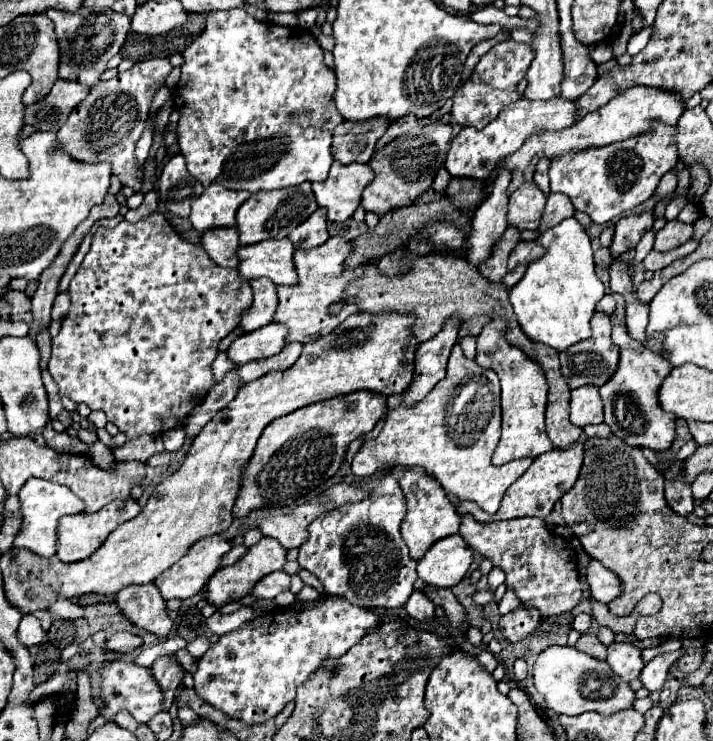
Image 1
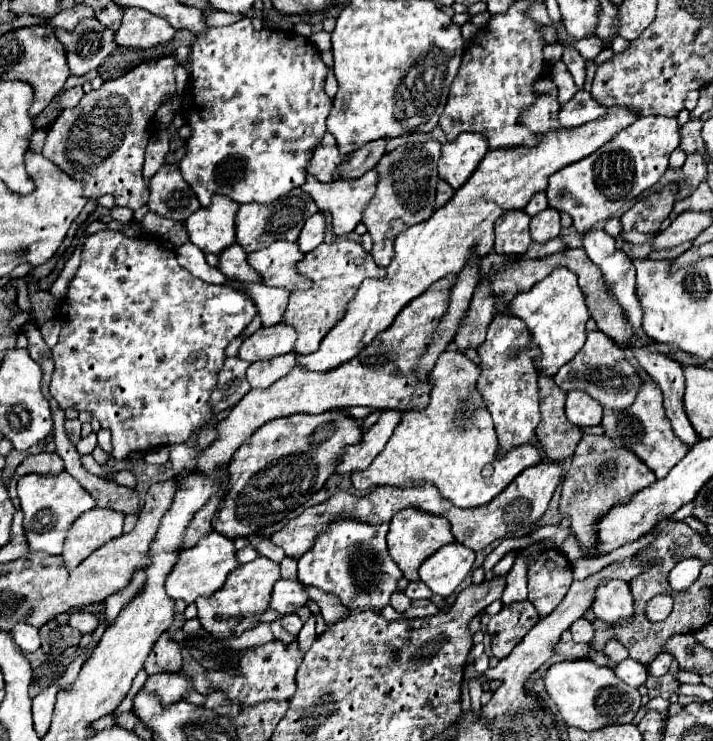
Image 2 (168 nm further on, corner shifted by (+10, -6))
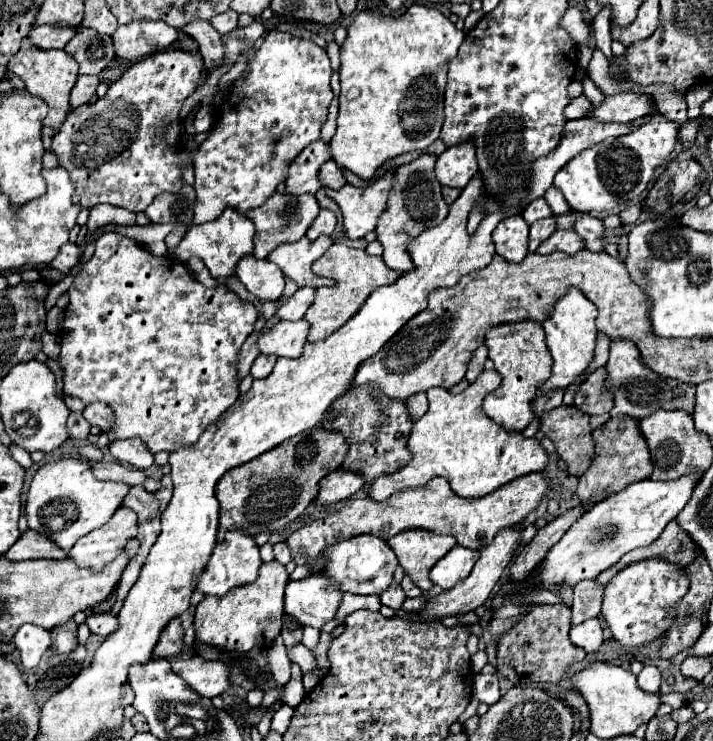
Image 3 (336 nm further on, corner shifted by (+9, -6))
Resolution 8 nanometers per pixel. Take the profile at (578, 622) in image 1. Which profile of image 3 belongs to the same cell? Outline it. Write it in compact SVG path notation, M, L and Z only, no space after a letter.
M587 619L579 625L573 625L569 631L569 639L575 647L585 649L587 653L595 653L601 647L601 643L605 641L599 619Z

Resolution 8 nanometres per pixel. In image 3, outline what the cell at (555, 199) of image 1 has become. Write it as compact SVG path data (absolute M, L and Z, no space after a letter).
M547 217L547 219L539 219L531 225L529 229L529 253L535 253L537 247L555 231L555 219Z

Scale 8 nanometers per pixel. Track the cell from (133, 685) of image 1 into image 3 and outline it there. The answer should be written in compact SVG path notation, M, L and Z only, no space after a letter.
M193 655L173 661L171 667L191 687L195 687L201 697L213 699L217 695L223 695L231 687L231 669L219 659L203 659L199 655Z

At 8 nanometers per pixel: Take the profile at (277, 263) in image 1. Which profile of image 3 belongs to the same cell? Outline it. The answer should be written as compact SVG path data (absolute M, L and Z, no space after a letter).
M321 235L315 241L309 241L307 237L279 245L267 259L277 263L285 277L293 279L297 285L305 287L321 287L321 285L335 285L335 281L323 279L311 271L311 265L333 245L333 239L329 235Z

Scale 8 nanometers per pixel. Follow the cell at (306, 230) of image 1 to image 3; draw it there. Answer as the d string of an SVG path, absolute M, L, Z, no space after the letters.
M321 209L319 215L313 219L311 227L307 229L307 237L309 237L311 241L315 241L321 233L331 235L333 229L335 229L335 225L337 225L337 217L335 217L335 213L329 211L329 209Z

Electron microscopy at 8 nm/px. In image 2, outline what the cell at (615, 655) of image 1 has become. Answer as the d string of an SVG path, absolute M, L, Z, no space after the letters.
M624 659L624 661L620 661L616 667L614 667L614 673L618 675L618 679L622 679L626 685L630 685L630 687L640 687L640 685L644 685L644 681L646 681L646 665L642 665L642 663L638 663L638 661L634 661L634 659Z

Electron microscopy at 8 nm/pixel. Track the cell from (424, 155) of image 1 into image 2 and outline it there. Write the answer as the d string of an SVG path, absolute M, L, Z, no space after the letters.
M430 139L424 143L410 143L406 147L396 147L394 151L382 155L376 165L378 171L378 187L374 199L366 205L362 213L362 223L366 225L368 233L372 235L374 247L370 255L380 267L386 267L392 257L392 243L396 235L410 225L426 221L434 213L434 195L436 195L436 163L440 159L440 141Z

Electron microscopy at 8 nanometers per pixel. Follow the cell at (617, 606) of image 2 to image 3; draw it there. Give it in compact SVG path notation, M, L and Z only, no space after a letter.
M647 559L631 563L607 583L601 615L609 625L613 637L621 645L629 649L639 649L653 643L669 629L677 615L675 607L687 591L689 577L683 565L671 563L669 559Z

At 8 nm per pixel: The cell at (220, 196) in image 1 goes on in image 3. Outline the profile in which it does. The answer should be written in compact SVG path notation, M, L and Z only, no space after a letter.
M225 209L223 215L215 221L189 227L183 241L169 251L169 255L177 257L181 263L187 261L191 255L197 255L205 261L207 269L211 271L211 277L215 277L219 283L225 283L231 275L235 275L235 263L239 263L239 257L253 255L253 235L255 225L235 209Z

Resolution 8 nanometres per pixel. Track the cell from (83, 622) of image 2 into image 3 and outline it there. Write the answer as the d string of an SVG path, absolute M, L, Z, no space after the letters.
M107 611L107 613L93 613L93 615L89 615L85 619L85 623L89 625L91 633L103 635L103 637L111 635L111 631L117 631L117 627L119 627L119 619L111 611Z

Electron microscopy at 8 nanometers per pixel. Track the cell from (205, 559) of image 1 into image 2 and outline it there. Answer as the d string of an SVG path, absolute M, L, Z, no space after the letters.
M212 531L210 535L202 537L196 547L188 549L188 551L180 551L176 565L172 567L172 571L166 577L166 585L164 585L166 587L166 595L170 599L174 599L174 601L182 599L186 605L194 603L198 597L212 595L214 591L218 591L224 585L228 573L238 567L234 555L236 555L234 541L224 537L222 533Z

